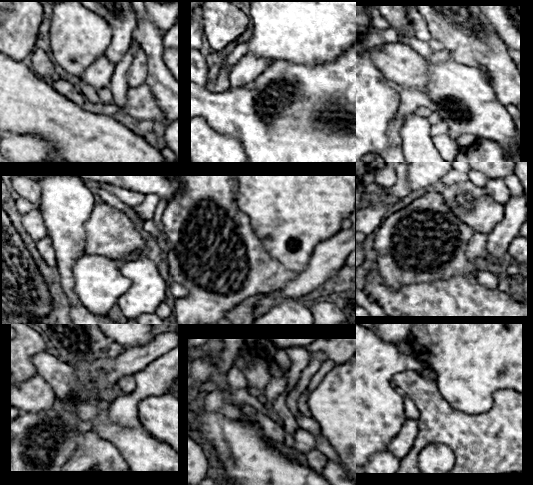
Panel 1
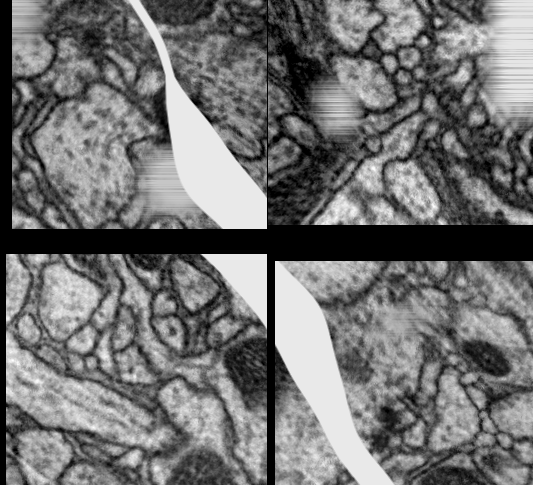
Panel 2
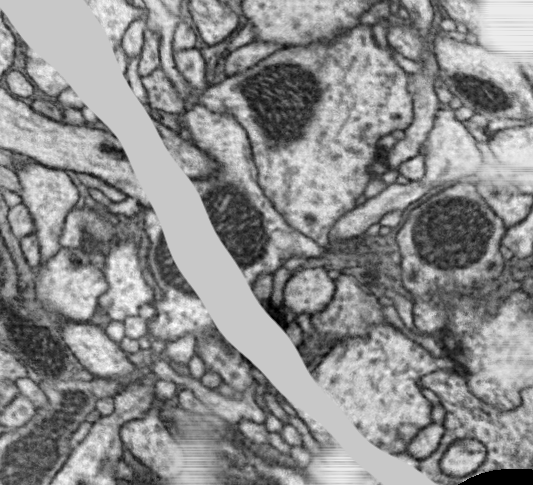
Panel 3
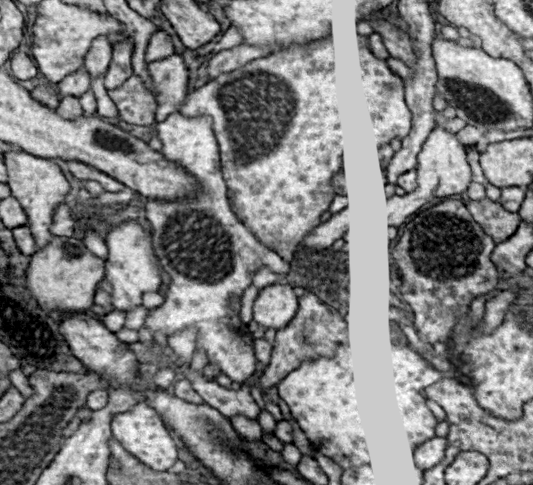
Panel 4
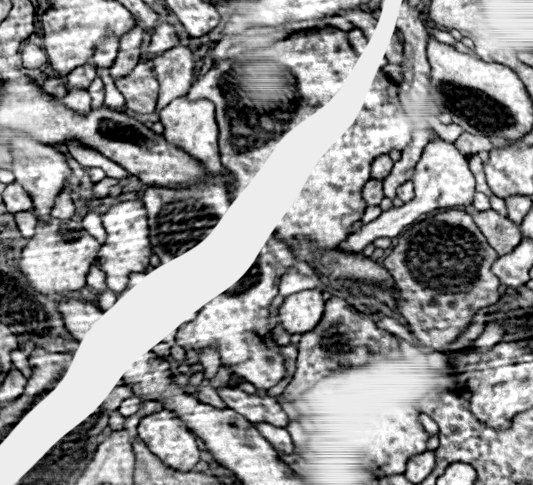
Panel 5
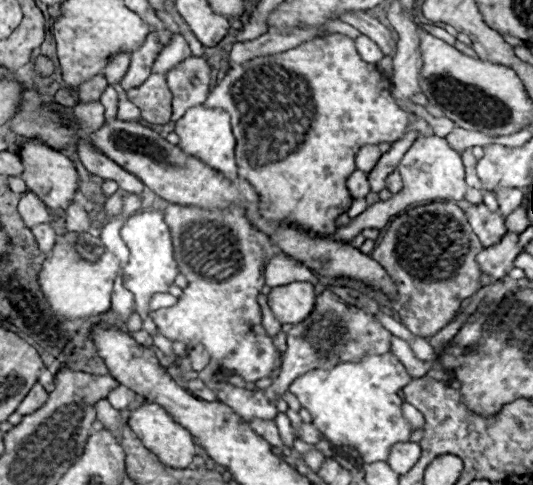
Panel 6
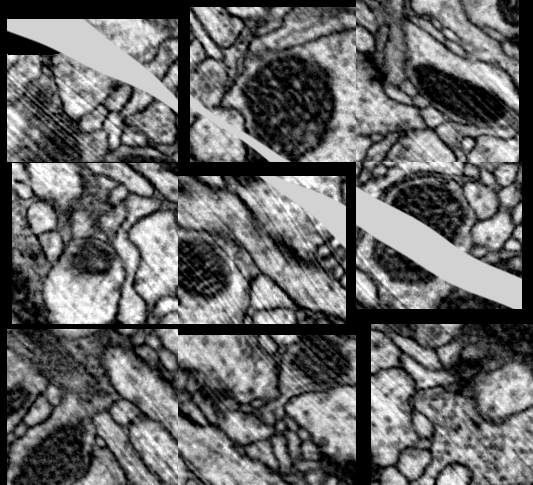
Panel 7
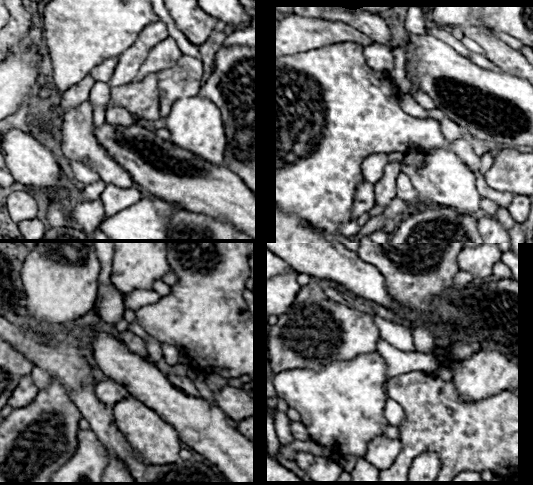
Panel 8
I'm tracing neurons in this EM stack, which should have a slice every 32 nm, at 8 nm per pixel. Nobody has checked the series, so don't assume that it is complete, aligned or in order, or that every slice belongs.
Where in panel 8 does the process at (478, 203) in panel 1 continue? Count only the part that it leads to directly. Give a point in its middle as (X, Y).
(497, 237)

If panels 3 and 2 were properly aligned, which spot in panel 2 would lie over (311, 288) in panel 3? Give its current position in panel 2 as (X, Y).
(31, 51)

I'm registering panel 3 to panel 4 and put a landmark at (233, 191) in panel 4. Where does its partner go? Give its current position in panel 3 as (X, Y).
(265, 177)

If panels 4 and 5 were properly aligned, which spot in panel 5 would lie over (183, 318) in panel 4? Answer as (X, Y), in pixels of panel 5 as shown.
(211, 330)

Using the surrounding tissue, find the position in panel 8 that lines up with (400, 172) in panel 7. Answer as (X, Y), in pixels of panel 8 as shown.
(414, 204)

